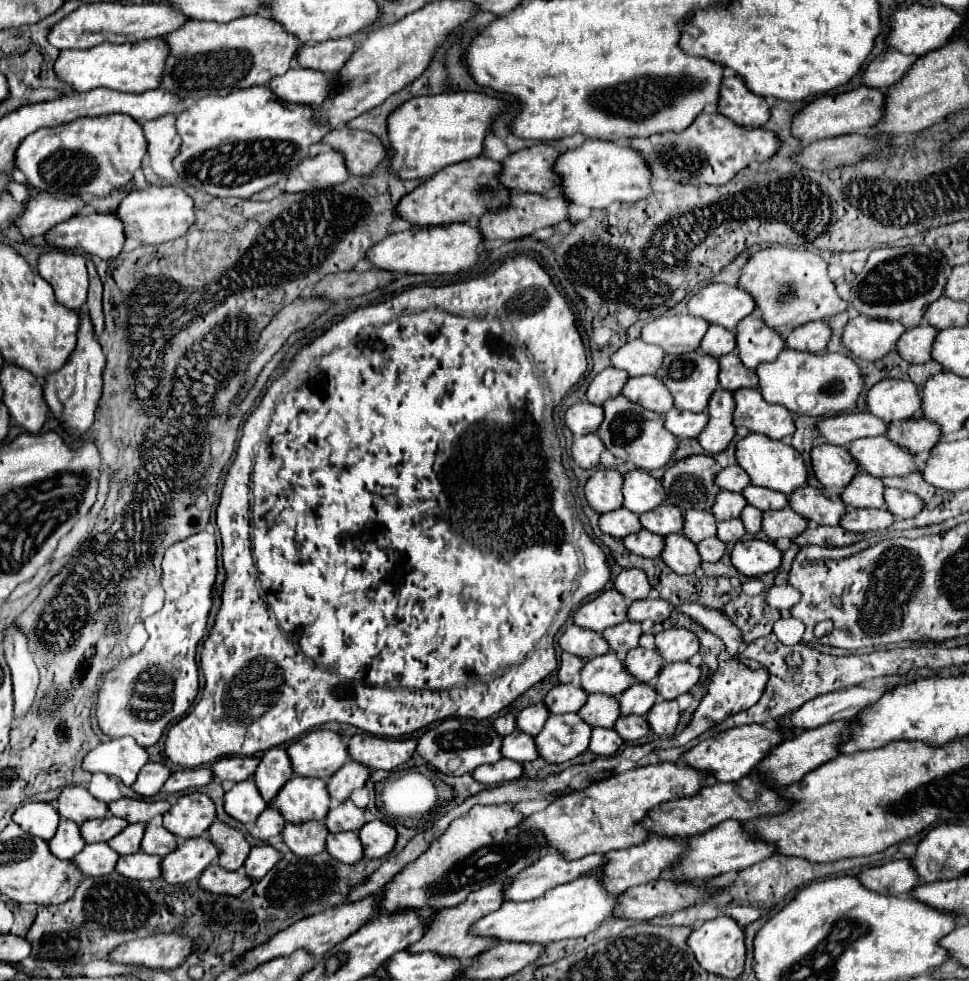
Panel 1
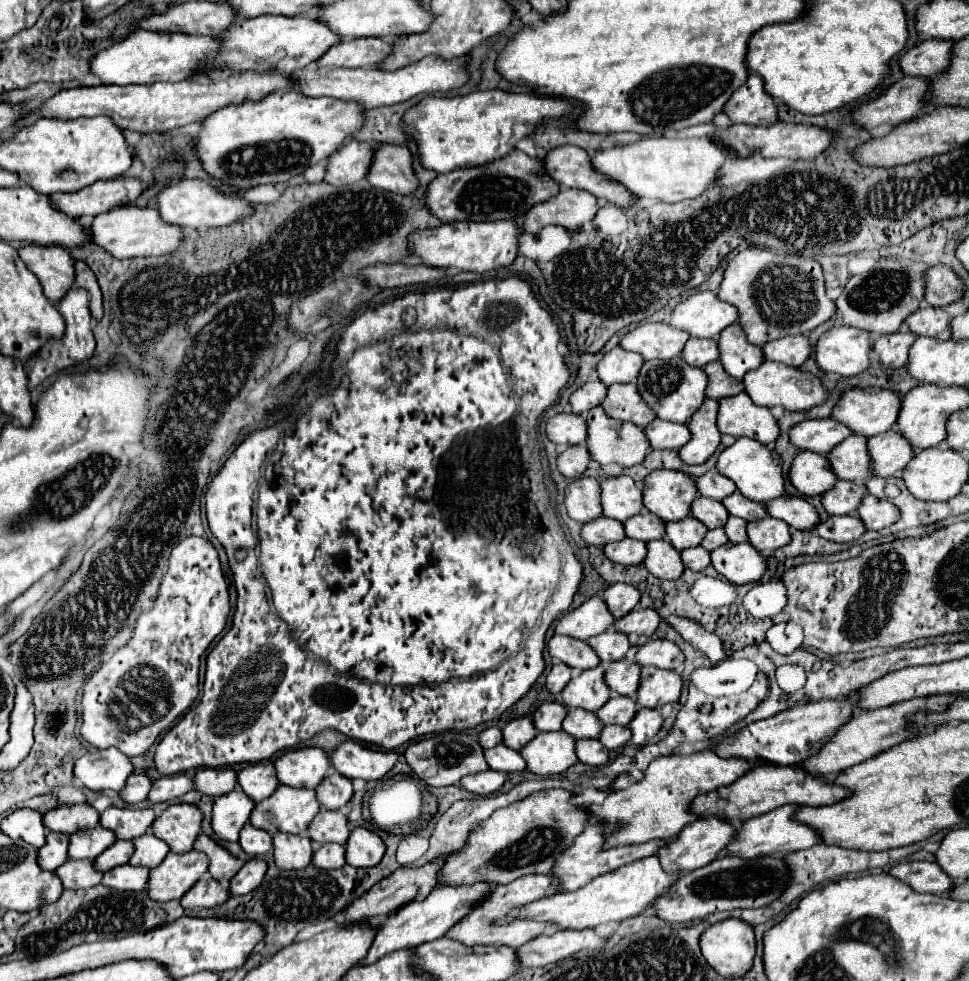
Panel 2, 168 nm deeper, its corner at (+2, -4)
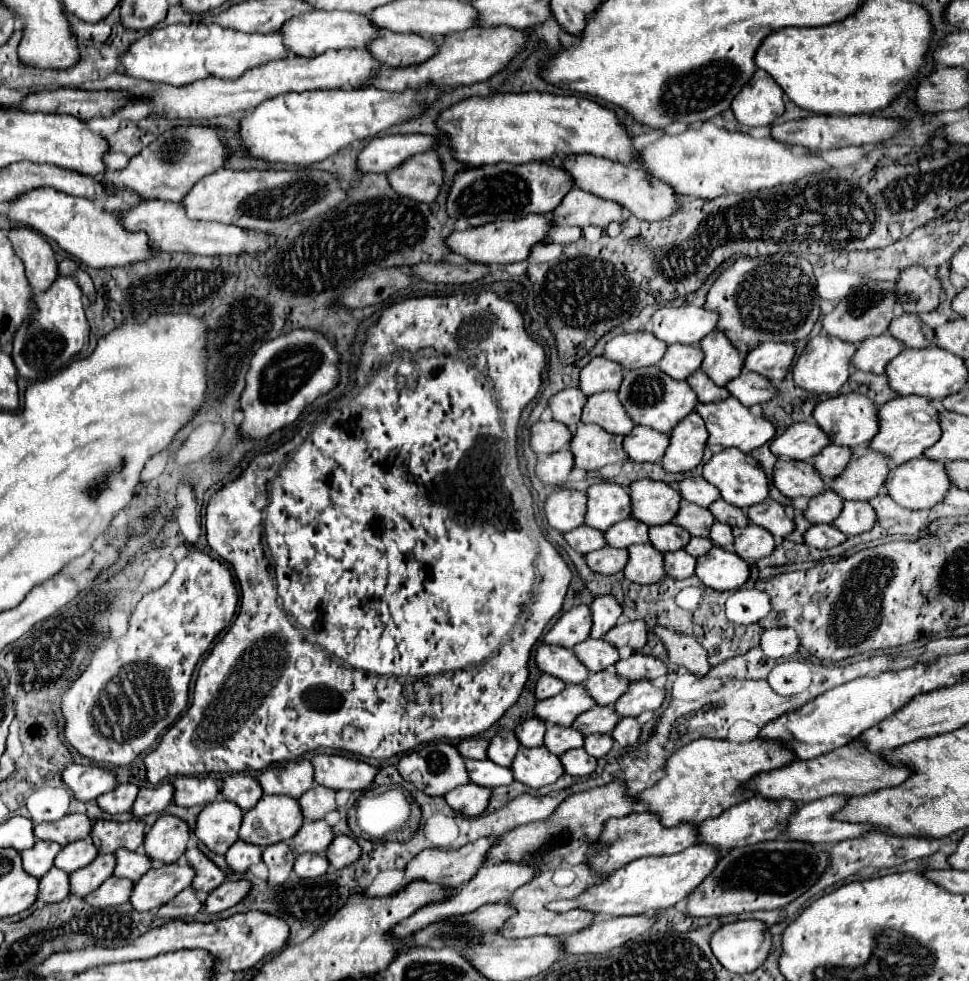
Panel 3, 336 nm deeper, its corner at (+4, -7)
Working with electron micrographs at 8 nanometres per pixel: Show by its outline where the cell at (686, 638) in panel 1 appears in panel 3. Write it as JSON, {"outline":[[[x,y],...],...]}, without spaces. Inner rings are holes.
{"outline":[[[633,653],[629,659],[619,661],[617,675],[633,681],[633,679],[657,679],[661,675],[667,675],[667,665],[653,655],[645,653]]]}

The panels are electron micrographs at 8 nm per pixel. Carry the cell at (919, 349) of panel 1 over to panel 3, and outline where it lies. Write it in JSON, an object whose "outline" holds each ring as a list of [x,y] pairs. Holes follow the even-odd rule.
{"outline":[[[885,333],[881,337],[865,339],[859,343],[855,355],[853,355],[853,367],[869,373],[885,373],[885,367],[889,365],[891,359],[895,359],[905,345],[899,339],[893,339],[893,335]]]}

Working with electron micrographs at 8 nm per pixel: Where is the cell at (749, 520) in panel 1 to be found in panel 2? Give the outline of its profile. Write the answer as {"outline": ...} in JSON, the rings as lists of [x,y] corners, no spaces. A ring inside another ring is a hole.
{"outline":[[[729,516],[727,524],[725,524],[725,534],[729,538],[729,542],[745,542],[747,540],[747,530],[745,530],[747,522],[743,518],[735,518]]]}

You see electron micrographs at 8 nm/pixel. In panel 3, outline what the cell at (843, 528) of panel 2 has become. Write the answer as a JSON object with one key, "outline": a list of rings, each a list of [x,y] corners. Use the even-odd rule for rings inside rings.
{"outline":[[[811,525],[805,533],[805,543],[817,549],[831,549],[847,541],[847,535],[841,533],[835,525]]]}

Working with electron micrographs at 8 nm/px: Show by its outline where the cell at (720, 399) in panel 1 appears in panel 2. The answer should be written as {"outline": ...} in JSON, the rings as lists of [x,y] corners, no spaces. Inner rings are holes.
{"outline":[[[707,398],[687,422],[691,440],[677,452],[685,464],[703,464],[717,450],[721,442],[721,434],[717,432],[717,408],[719,404]]]}

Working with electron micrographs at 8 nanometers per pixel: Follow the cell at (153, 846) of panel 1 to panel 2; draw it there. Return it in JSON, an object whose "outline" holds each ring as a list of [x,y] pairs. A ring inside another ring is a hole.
{"outline":[[[151,832],[139,836],[133,840],[135,852],[129,860],[131,866],[145,866],[145,868],[155,868],[161,864],[161,860],[167,856],[169,846],[163,840],[157,840]]]}

